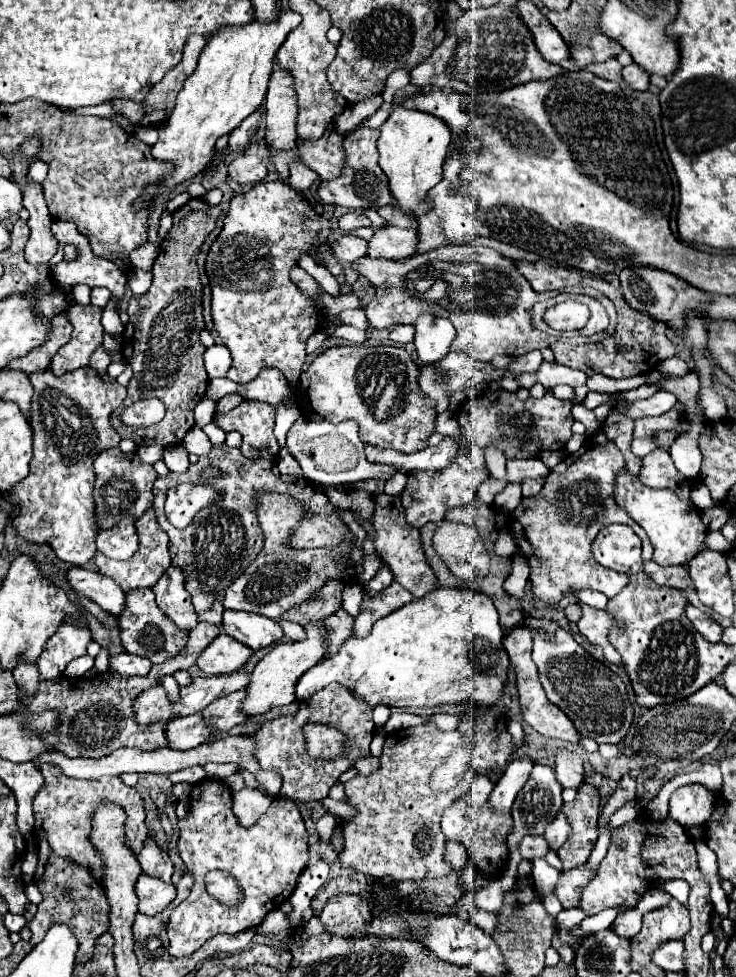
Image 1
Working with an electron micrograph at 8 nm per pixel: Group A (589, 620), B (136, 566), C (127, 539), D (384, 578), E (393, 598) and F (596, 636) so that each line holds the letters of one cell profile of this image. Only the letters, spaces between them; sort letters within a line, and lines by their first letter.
A F
B
C
D
E

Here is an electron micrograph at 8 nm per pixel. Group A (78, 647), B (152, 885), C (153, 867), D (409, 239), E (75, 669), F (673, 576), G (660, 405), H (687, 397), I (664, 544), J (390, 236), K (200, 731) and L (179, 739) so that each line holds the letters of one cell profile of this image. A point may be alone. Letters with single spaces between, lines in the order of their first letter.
A
B
C
D J
E
F
G
H
I
K L

